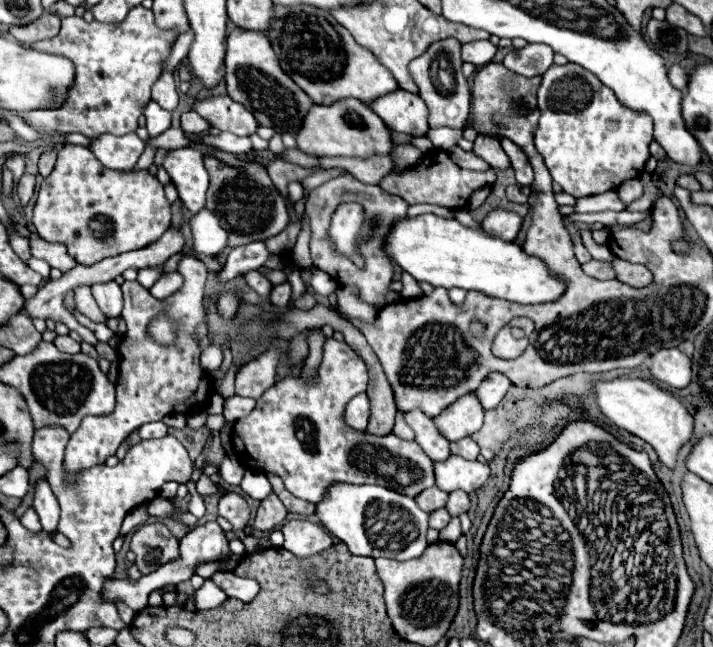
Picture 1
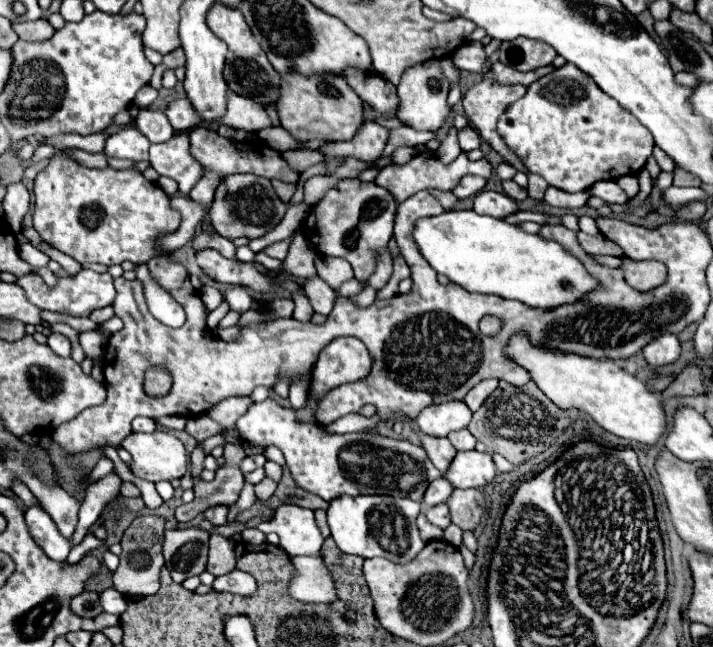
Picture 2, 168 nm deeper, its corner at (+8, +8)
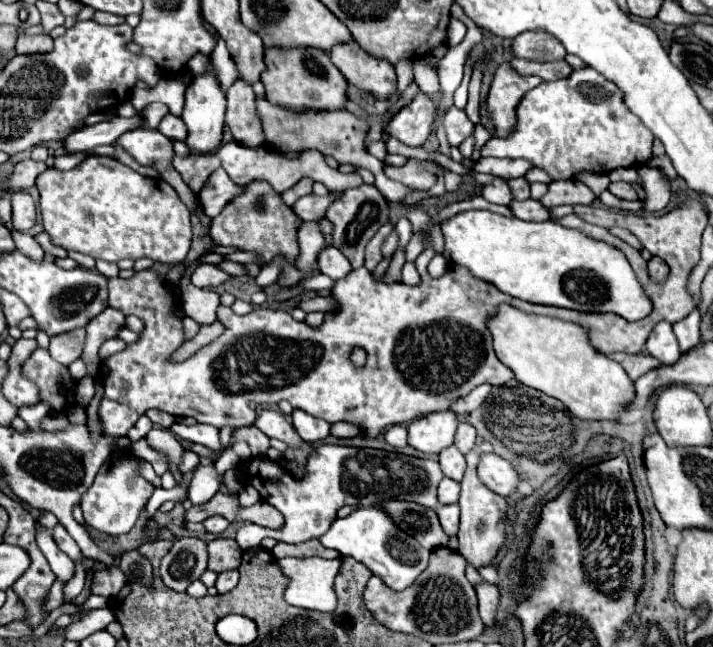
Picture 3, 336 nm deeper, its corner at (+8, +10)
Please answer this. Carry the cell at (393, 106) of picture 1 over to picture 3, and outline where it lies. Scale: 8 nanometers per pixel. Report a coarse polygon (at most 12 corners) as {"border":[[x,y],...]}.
{"border":[[356,42],[330,58],[350,84],[388,100],[396,92],[392,64]]}

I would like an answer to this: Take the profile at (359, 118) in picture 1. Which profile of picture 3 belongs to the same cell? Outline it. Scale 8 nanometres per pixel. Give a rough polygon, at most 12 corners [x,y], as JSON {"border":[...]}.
{"border":[[266,50],[266,100],[342,110],[348,82],[322,50]]}

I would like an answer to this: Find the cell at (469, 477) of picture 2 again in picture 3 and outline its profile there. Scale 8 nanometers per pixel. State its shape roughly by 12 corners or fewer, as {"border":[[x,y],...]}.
{"border":[[480,454],[478,478],[500,496],[516,492],[514,466],[498,454]]}

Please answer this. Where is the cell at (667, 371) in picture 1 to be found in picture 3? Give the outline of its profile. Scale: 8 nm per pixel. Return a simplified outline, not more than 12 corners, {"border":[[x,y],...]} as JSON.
{"border":[[658,322],[646,342],[662,364],[680,358],[672,324]]}

